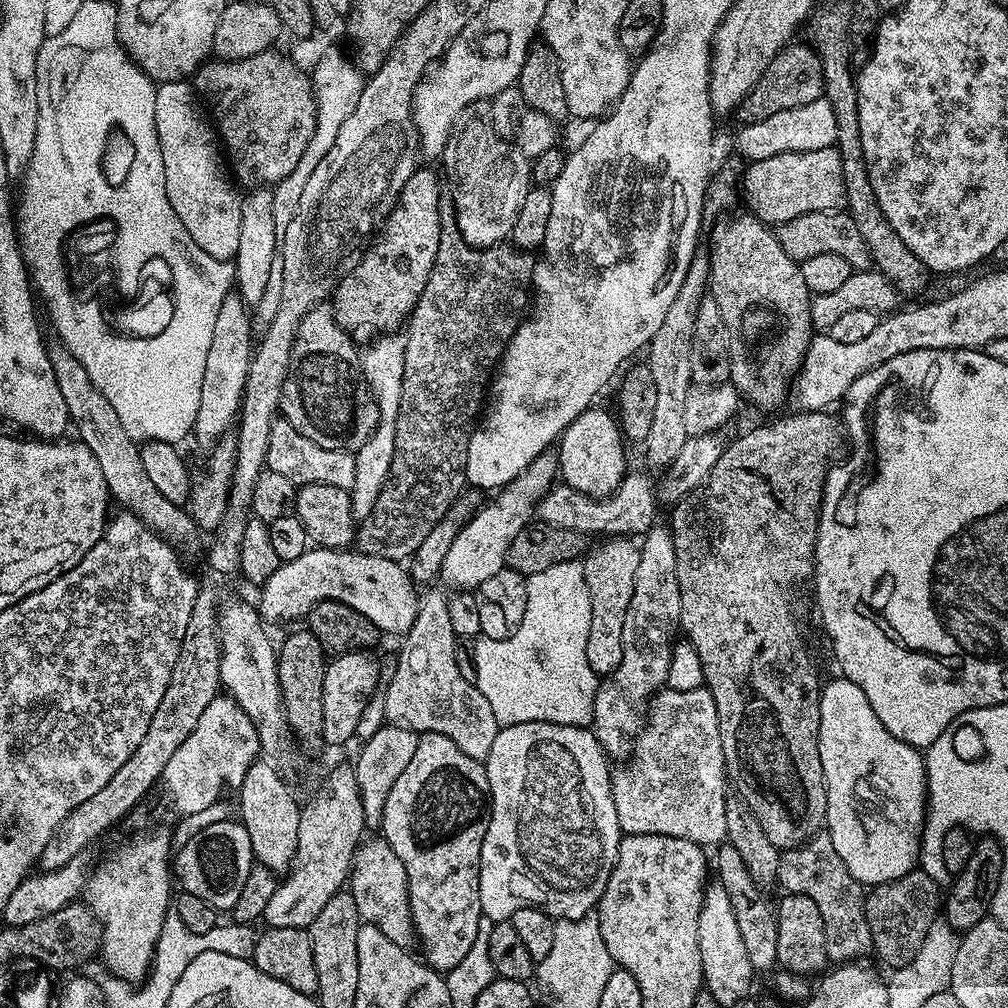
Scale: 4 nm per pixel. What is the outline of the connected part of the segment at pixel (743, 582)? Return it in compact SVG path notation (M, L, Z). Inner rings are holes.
M803 410L795 413L797 416L786 416L782 420L776 421L774 424L768 424L765 428L752 428L749 432L744 432L737 438L733 444L729 443L725 447L724 453L718 458L718 462L714 462L714 470L710 470L710 474L706 474L706 478L693 492L683 496L675 505L676 508L672 512L672 524L670 523L670 531L672 541L674 542L674 558L676 559L676 569L678 570L678 590L682 594L682 610L680 611L680 632L685 636L687 643L692 644L696 648L698 658L702 662L702 670L704 671L704 682L708 689L708 693L714 698L714 706L718 710L718 718L720 719L720 741L722 742L722 754L724 755L724 766L726 769L727 779L730 781L731 787L734 789L735 795L744 801L750 811L754 814L754 818L758 822L758 826L762 826L762 834L766 834L766 838L770 838L770 842L774 842L774 846L781 850L786 848L797 848L800 844L804 844L808 839L817 835L825 827L826 824L826 786L824 785L824 775L822 774L822 762L818 754L818 722L820 721L820 689L822 680L816 677L816 668L812 665L812 656L804 649L804 636L800 633L800 624L796 621L796 612L792 609L792 592L788 587L792 584L792 572L804 576L813 571L814 557L816 555L816 531L818 530L818 522L820 521L820 503L824 497L824 479L828 476L829 468L833 467L836 455L840 452L840 436L842 440L842 424L839 419L836 420L828 410L819 412L806 412Z

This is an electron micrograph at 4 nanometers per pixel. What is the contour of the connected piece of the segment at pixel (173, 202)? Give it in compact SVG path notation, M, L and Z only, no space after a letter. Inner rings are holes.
M171 80L169 84L160 84L157 87L154 98L154 126L158 130L158 142L162 150L166 198L170 206L174 206L174 214L178 214L178 222L186 226L186 234L190 234L190 238L194 238L194 242L202 246L206 254L210 254L210 258L232 260L238 250L238 230L242 226L242 196L241 193L236 193L237 185L226 167L222 145L213 121L206 115L191 83Z

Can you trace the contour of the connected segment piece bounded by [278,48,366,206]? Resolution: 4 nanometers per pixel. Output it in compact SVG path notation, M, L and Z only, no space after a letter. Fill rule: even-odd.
M332 48L329 52L322 53L316 69L311 69L312 91L316 93L314 134L310 138L310 142L306 142L306 150L302 150L302 158L298 158L298 166L294 166L291 174L278 185L278 200L281 205L295 205L300 191L306 187L306 178L310 178L310 174L314 174L314 166L318 166L318 162L322 162L326 150L330 150L330 146L334 146L334 138L338 136L338 130L342 130L342 122L346 118L350 118L350 114L354 114L354 106L358 106L358 98L362 98L366 76L355 63L353 64L338 49Z

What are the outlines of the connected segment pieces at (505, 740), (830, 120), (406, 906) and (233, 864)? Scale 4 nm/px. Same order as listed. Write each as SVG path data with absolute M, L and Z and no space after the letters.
M520 722L497 731L488 759L483 761L490 782L492 813L486 838L482 838L478 898L480 911L487 919L511 921L514 910L542 908L549 914L564 912L560 914L570 914L577 920L599 905L622 839L607 759L604 747L588 728Z
M825 98L810 102L806 106L794 106L794 110L778 110L770 118L745 123L745 128L736 136L736 144L744 151L745 161L774 158L774 154L787 152L809 152L835 145L835 116L831 104Z
M382 838L365 839L356 849L352 858L352 871L349 873L348 891L354 898L354 904L363 923L378 926L394 946L411 949L414 944L414 929L410 902L408 901L408 883L406 866L394 854L392 847Z
M216 820L206 825L174 856L174 876L179 887L190 894L198 894L198 898L206 898L206 902L218 910L230 910L234 902L238 902L238 894L242 894L242 885L254 863L250 834L246 834L243 824L232 820Z

